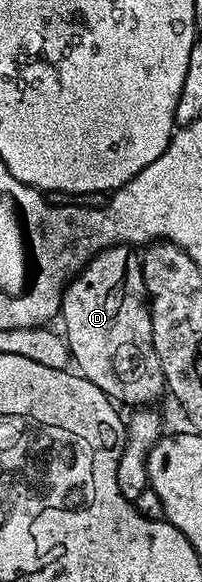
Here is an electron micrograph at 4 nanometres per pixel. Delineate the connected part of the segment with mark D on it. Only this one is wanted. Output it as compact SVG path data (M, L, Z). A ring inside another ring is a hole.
M125 244L109 246L85 265L85 269L65 287L59 322L65 325L63 337L72 365L79 373L114 403L128 408L145 408L161 393L164 395L167 387L159 356L153 347L150 299L145 293L141 259L136 253L129 254L129 250Z

